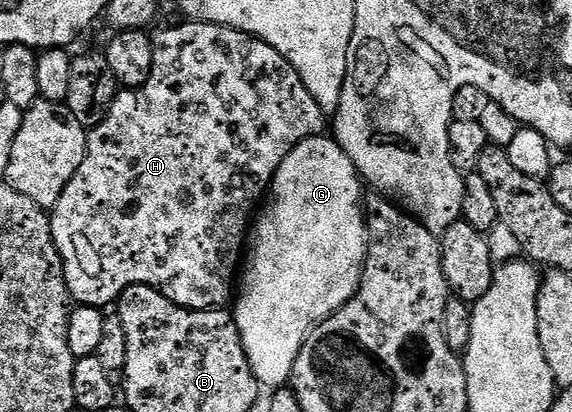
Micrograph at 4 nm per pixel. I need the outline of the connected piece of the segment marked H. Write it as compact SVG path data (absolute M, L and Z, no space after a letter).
M205 20L181 23L153 37L154 69L142 87L119 91L114 98L114 105L106 111L106 117L89 129L84 162L80 170L76 170L72 182L64 186L64 194L60 194L52 209L52 234L62 256L71 297L79 305L105 309L106 304L113 305L122 292L134 284L150 284L182 308L195 308L197 312L225 309L236 292L236 281L240 276L240 265L244 260L244 249L248 244L248 233L256 209L263 203L270 185L274 183L280 162L284 162L291 150L309 136L327 131L327 113L318 104L317 97L310 93L310 87L302 80L292 61L280 50L259 36L249 36L239 28L207 24Z

